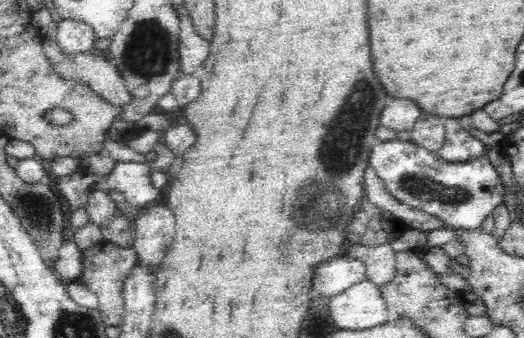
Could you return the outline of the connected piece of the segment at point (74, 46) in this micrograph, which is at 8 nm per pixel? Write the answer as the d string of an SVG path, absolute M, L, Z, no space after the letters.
M71 18L57 22L57 30L52 35L66 54L91 51L96 40L95 30L91 24Z

